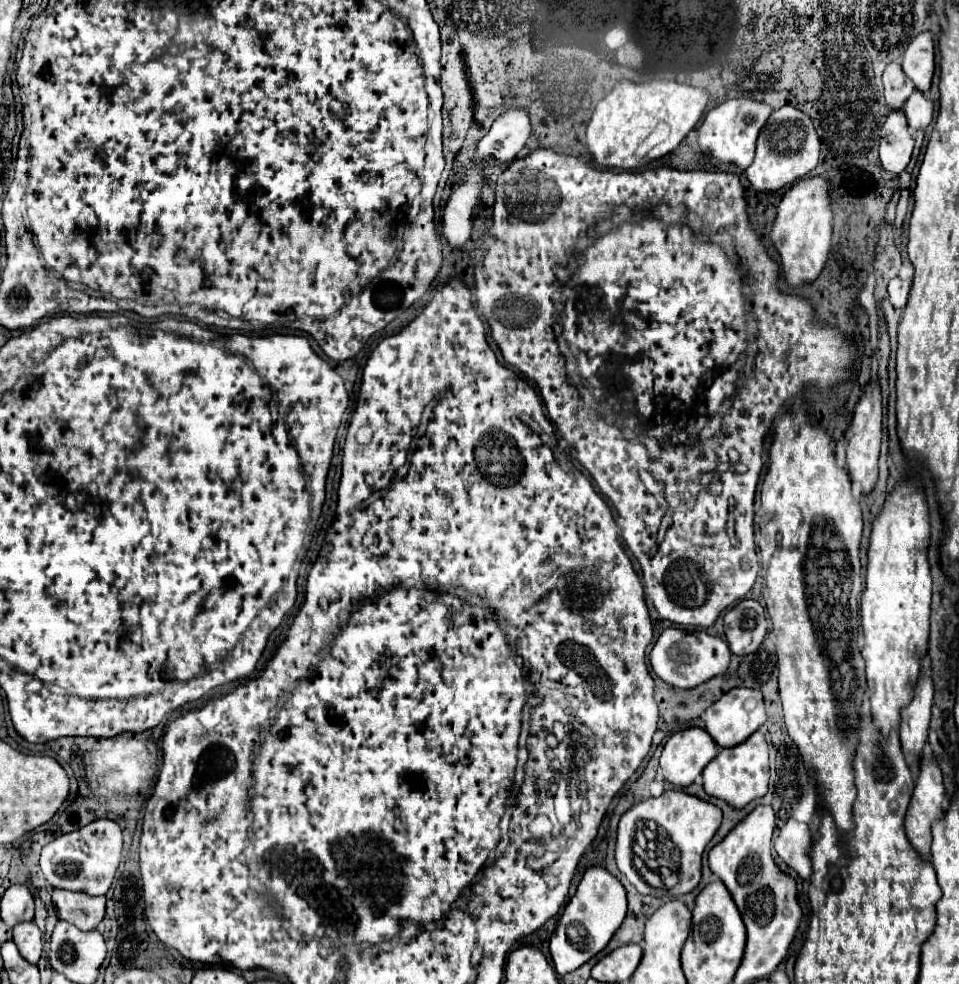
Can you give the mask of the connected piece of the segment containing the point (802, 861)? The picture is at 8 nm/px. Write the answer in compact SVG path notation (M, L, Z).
M788 819L774 841L776 853L784 859L784 863L792 871L796 871L796 875L802 881L808 881L808 877L812 875L810 857L808 857L810 839L812 837L810 837L810 829L806 823L798 823L796 819Z

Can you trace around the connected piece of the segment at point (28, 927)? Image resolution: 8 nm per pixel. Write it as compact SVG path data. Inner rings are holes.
M20 923L18 927L14 927L14 943L20 949L20 955L36 965L42 957L42 931L38 929L36 923Z

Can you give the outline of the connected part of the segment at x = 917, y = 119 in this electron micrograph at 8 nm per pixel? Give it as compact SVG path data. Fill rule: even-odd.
M914 91L910 95L910 99L904 105L904 115L908 119L908 127L910 127L912 133L922 131L922 129L926 129L930 125L932 109L934 109L934 103L924 93Z

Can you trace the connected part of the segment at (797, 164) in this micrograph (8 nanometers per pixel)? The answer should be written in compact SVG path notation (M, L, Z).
M784 105L776 109L762 127L756 145L756 157L754 163L746 169L746 177L750 181L750 187L756 189L758 193L778 191L806 177L818 165L818 159L820 159L820 141L810 117L794 109L792 105Z

